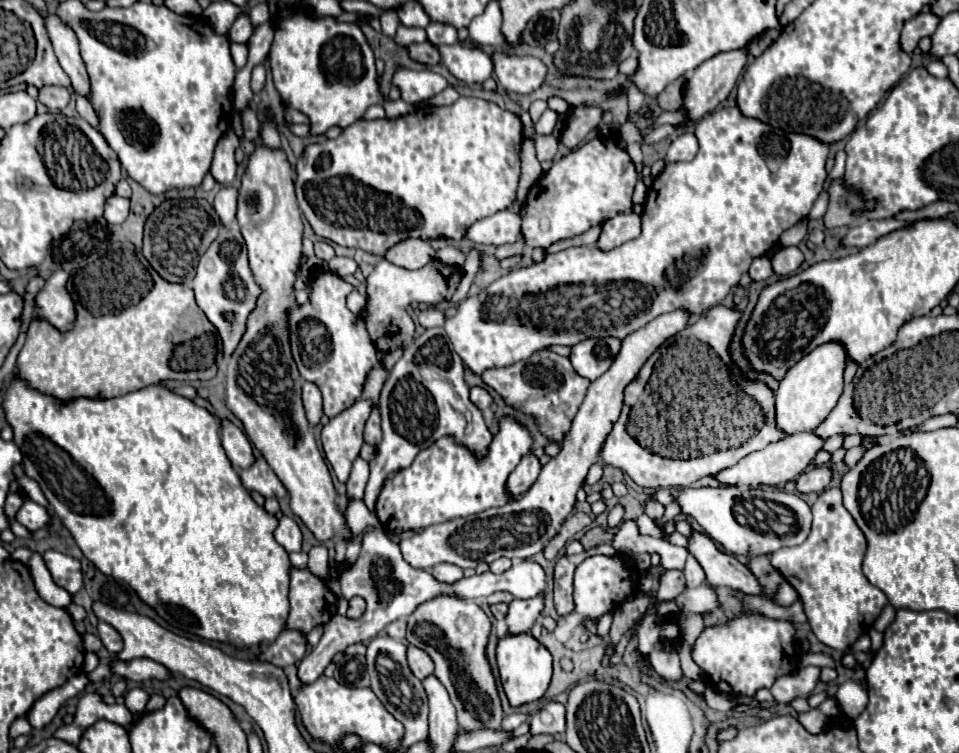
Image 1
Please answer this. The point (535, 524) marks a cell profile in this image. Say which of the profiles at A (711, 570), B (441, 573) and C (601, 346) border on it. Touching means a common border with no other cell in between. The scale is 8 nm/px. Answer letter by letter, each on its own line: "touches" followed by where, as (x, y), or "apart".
A: apart
B: touches (447, 563)
C: touches (611, 364)

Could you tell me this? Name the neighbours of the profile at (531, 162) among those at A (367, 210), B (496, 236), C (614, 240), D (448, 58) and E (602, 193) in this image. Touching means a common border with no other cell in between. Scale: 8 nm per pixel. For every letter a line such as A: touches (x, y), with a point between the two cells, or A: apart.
A: touches (520, 172)
B: touches (514, 211)
C: apart
D: apart
E: touches (531, 187)

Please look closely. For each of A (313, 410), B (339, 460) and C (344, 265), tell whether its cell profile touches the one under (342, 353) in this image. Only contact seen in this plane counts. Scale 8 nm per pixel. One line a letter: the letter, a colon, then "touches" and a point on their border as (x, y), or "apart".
A: touches (319, 391)
B: touches (362, 393)
C: touches (335, 273)

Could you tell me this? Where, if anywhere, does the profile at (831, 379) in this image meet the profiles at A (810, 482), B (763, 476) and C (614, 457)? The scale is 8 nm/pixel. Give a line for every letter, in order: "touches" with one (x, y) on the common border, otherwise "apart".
A: apart
B: touches (799, 432)
C: touches (775, 417)

